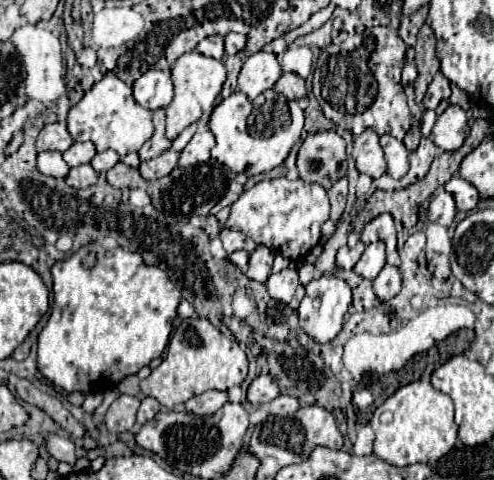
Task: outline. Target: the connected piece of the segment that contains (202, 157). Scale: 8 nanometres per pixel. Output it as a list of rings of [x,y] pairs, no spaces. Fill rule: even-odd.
[[[200,125],[196,135],[190,139],[190,143],[184,147],[178,165],[180,167],[188,167],[188,165],[198,165],[198,163],[206,163],[210,159],[210,151],[216,145],[212,131],[208,129],[208,125]]]

